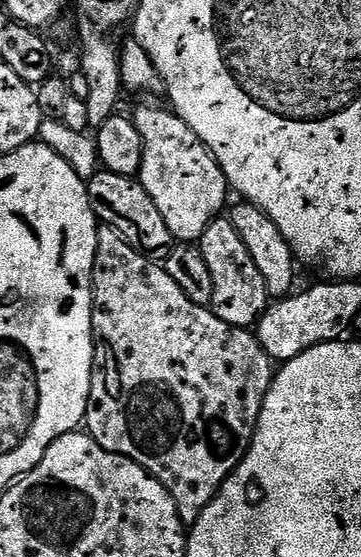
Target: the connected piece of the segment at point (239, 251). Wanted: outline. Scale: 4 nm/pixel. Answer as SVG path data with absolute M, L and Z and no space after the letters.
M220 215L209 223L197 244L201 255L205 255L209 275L213 275L210 308L235 329L251 329L258 325L269 304L267 288L265 279L261 279L261 271L257 271L257 263L253 263L253 255L249 255L245 243L241 243L241 235L237 235L237 227L233 227L226 216Z

